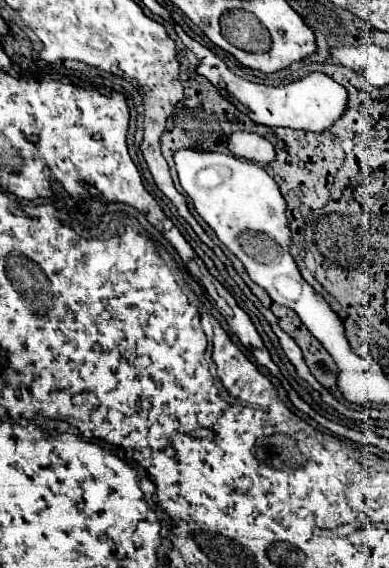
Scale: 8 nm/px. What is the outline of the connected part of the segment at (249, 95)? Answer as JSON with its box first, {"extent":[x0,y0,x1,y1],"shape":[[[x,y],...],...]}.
{"extent":[174,24,348,132],"shape":[[[176,24],[174,29],[178,38],[184,42],[184,46],[190,52],[196,54],[196,58],[198,58],[196,72],[200,76],[208,78],[218,88],[220,94],[230,98],[240,112],[248,114],[258,124],[322,132],[322,130],[330,128],[332,122],[338,120],[342,116],[344,108],[346,108],[346,100],[348,100],[346,90],[338,82],[334,82],[330,76],[326,76],[322,72],[310,72],[310,74],[306,74],[306,76],[302,76],[302,78],[298,78],[298,80],[294,80],[290,84],[282,84],[282,86],[254,84],[254,82],[248,82],[248,80],[236,76],[212,50],[208,50],[202,44],[198,44],[188,34],[184,34],[181,26]]]}

